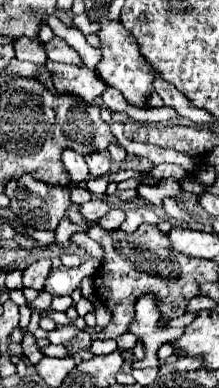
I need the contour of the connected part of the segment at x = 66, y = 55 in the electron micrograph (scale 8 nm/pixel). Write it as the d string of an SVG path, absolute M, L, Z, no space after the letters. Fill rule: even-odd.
M49 42L49 44L45 44L45 52L47 52L49 60L65 62L65 64L81 64L79 54L65 42Z

